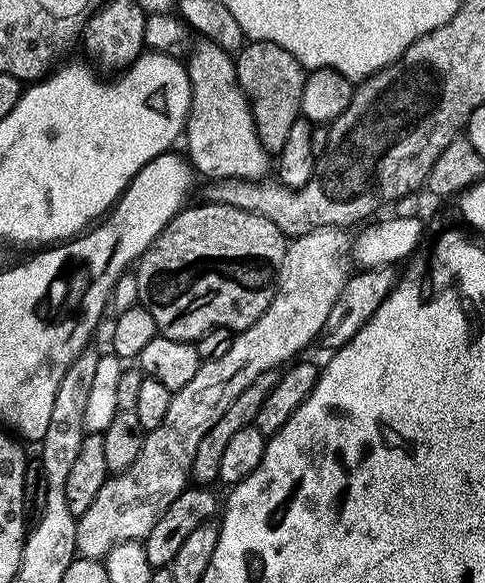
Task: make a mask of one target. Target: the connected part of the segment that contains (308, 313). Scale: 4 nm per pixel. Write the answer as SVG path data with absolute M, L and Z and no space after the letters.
M321 227L312 233L304 233L303 235L291 238L286 244L286 252L284 253L284 265L282 271L278 275L278 291L274 294L272 305L268 305L268 309L264 309L264 313L252 325L248 325L248 329L237 332L235 334L232 345L228 345L228 353L224 353L224 357L219 359L207 359L199 362L196 369L196 377L192 377L192 381L188 381L188 385L184 385L179 391L173 392L170 397L170 404L168 405L168 413L164 413L164 421L160 421L160 425L156 425L156 429L145 432L142 448L140 453L134 459L131 467L124 471L111 474L106 480L106 484L100 489L100 493L96 493L96 497L92 501L92 505L88 505L85 513L77 516L78 524L76 525L76 551L83 559L93 559L95 561L105 560L106 555L117 545L117 543L128 543L131 541L145 540L146 535L152 529L152 525L160 517L160 513L164 513L164 509L168 509L168 505L172 505L172 501L176 501L176 497L180 497L180 493L185 491L188 484L191 482L190 470L194 467L194 458L198 455L198 446L202 443L202 438L209 433L210 427L214 427L218 423L218 418L225 413L230 407L230 402L245 389L249 383L254 383L261 377L265 371L270 371L273 367L278 366L284 362L285 359L293 357L297 351L302 351L310 342L317 340L322 334L322 326L324 321L328 319L328 313L332 309L332 305L336 305L336 297L340 297L340 289L344 289L346 280L348 278L348 270L346 271L346 259L348 263L348 252L352 247L352 239L343 228L340 227Z

